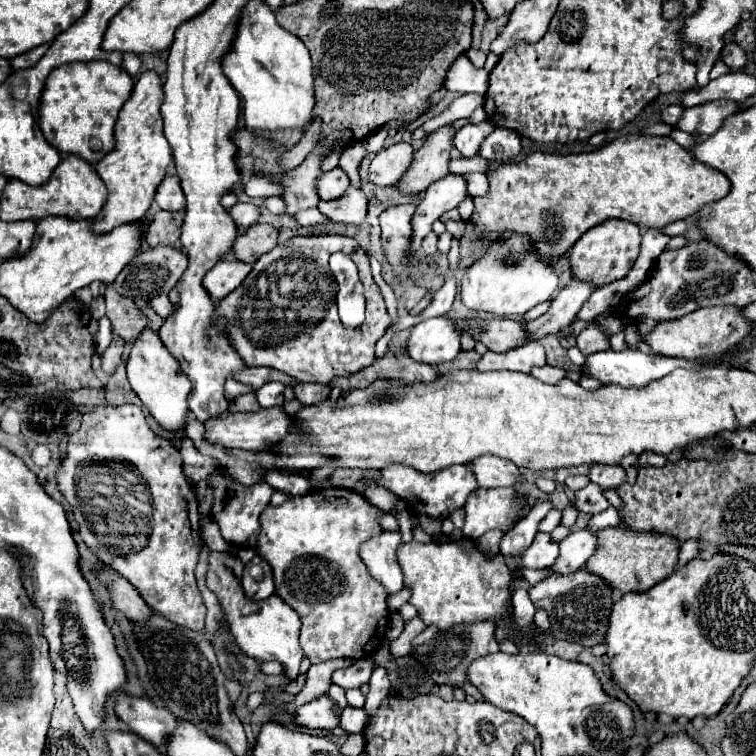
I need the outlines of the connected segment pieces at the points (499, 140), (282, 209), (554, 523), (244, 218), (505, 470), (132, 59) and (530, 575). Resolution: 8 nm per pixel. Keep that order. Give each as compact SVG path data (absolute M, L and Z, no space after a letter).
M496 128L484 146L480 146L480 156L490 162L506 162L520 152L520 136L506 128Z
M272 196L266 200L266 208L272 212L272 214L286 214L286 202L284 198L280 196Z
M550 510L548 516L544 518L544 522L540 524L540 532L552 532L554 528L558 528L560 526L560 518L562 518L560 510Z
M234 204L232 208L232 218L236 218L238 230L246 230L248 226L256 224L260 220L260 208L256 204Z
M482 456L472 460L472 468L476 472L478 484L482 488L506 488L506 486L518 486L522 476L520 468L508 460L496 458L496 456Z
M124 52L122 54L122 68L130 74L130 76L136 76L140 72L140 66L142 66L142 60L138 54L134 52Z
M524 568L520 570L519 574L520 576L522 576L522 578L528 580L531 585L535 585L546 577L552 575L553 571L549 568L545 568L542 570Z

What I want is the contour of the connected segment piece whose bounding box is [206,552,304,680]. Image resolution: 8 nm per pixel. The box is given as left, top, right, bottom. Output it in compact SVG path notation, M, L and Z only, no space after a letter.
M212 552L210 554L210 566L206 572L206 584L208 588L218 596L220 606L226 614L226 622L230 628L230 634L234 636L236 646L250 658L256 658L260 662L264 660L276 660L284 664L284 674L290 680L296 680L300 660L304 656L300 644L298 644L298 634L300 634L300 618L298 614L284 604L276 594L262 600L254 602L248 600L248 596L242 592L240 576L236 576L236 568L242 568L242 560L230 552Z

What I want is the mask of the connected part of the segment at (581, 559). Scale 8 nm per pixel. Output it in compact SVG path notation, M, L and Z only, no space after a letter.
M582 528L572 532L568 538L560 542L560 556L552 564L554 572L558 574L572 574L580 570L588 558L596 552L598 546L598 534L590 528Z

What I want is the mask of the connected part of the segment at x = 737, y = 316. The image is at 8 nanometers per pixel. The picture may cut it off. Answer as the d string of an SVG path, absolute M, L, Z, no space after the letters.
M726 304L726 306L700 308L672 322L658 322L656 328L644 338L644 342L648 342L656 354L664 354L672 358L686 358L686 360L718 358L724 352L738 346L740 342L744 342L752 334L752 330L754 326L748 318L744 318L742 308Z

